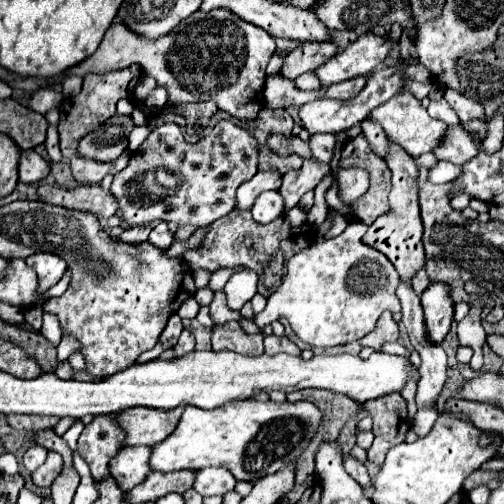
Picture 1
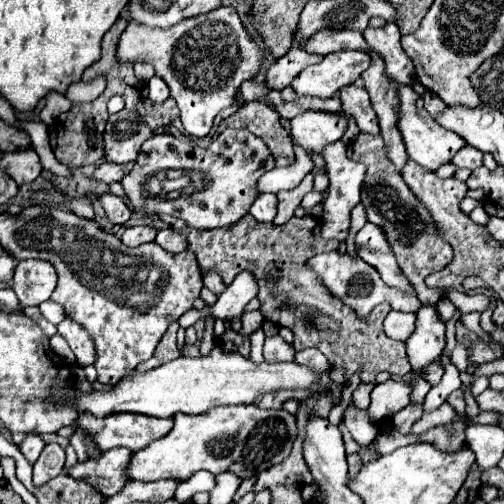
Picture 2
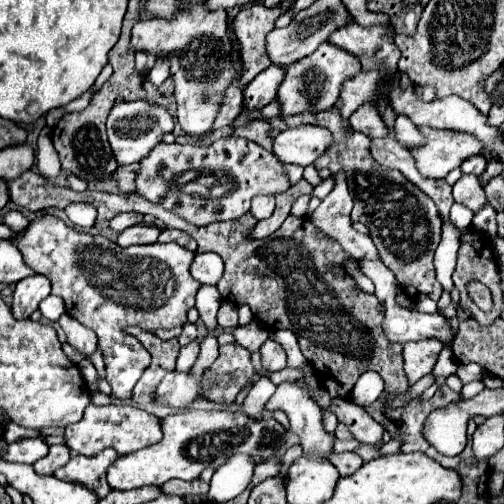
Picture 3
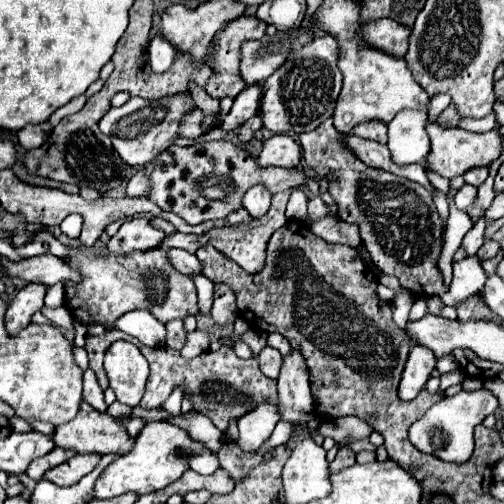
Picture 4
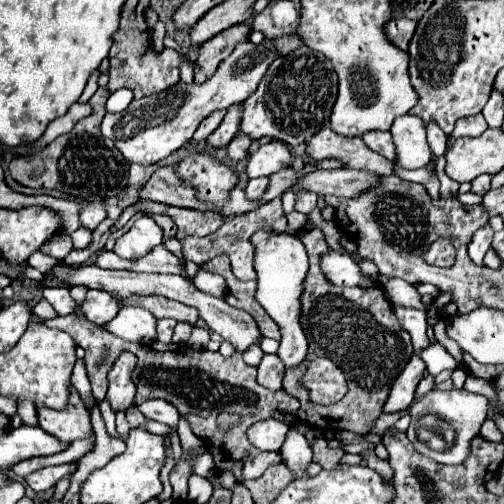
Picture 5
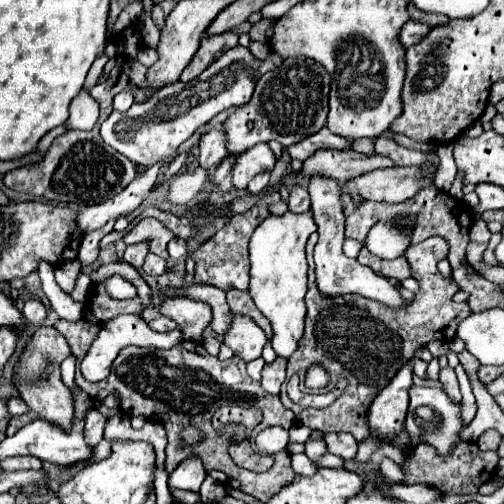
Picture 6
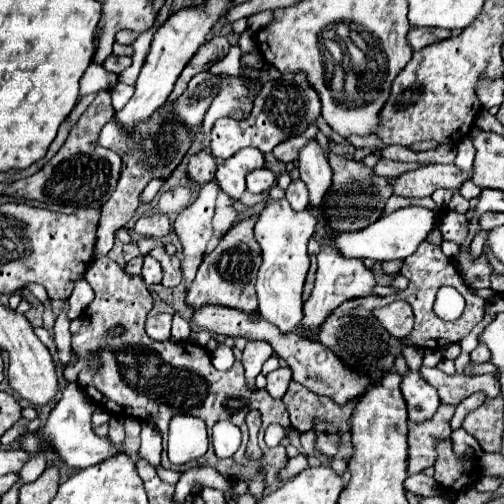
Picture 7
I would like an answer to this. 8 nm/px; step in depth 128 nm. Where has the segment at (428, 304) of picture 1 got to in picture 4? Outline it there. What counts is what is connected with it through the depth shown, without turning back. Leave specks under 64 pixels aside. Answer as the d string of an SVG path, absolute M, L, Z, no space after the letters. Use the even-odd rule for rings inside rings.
M414 344L408 354L406 368L402 372L398 394L402 400L412 400L428 382L432 370L436 366L436 356L430 348Z

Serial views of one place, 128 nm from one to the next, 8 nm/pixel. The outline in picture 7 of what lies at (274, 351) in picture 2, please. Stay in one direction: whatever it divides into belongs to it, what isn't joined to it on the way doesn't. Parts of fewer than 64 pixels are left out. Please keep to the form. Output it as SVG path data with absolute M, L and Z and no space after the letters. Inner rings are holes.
M278 368L274 372L270 372L266 376L268 384L266 384L266 390L274 396L274 398L282 398L286 388L288 388L288 382L292 378L292 370L290 368Z

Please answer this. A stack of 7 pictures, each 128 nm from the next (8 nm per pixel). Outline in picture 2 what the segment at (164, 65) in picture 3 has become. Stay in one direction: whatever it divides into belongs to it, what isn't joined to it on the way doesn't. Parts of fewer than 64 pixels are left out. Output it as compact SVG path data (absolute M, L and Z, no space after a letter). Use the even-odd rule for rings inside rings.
M152 78L150 82L148 82L148 98L152 100L152 102L156 102L156 104L162 104L166 98L168 98L168 86L166 86L166 82L162 80L162 78Z

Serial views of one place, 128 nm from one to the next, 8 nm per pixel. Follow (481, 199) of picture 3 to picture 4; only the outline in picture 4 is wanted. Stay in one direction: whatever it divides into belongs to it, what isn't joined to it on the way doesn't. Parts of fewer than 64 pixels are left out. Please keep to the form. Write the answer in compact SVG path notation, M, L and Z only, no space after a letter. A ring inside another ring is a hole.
M464 184L456 194L454 194L454 204L458 210L468 210L474 202L476 202L476 194L478 194L478 188L472 186L472 184ZM482 217L464 236L461 246L464 248L468 256L475 256L480 247L483 245L485 240L485 222L485 217Z

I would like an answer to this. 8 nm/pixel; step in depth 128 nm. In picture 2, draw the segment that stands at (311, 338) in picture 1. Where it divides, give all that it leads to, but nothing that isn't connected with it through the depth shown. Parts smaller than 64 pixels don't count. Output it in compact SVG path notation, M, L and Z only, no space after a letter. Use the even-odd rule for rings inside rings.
M332 250L332 252L322 252L318 256L314 256L312 260L306 262L306 266L320 276L322 284L326 286L326 290L330 292L332 298L340 300L344 306L352 308L356 312L356 316L362 320L366 318L378 304L382 302L388 302L394 310L402 310L402 312L416 312L422 304L418 298L412 298L408 294L402 294L402 292L396 292L394 288L386 286L384 280L380 278L378 270L374 266L370 266L368 262L364 262L358 254L350 256L348 252L338 252L338 250ZM258 328L258 330L254 330L252 334L250 334L250 342L252 342L252 354L250 354L250 358L254 358L254 360L262 360L262 328Z

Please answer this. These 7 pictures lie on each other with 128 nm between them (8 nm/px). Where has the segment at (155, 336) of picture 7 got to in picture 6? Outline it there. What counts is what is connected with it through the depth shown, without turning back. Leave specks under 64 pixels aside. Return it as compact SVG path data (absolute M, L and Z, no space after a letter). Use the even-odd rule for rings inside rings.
M158 316L158 318L154 318L152 322L148 322L148 326L150 326L152 330L156 330L156 332L170 332L170 330L176 328L176 322L170 320L170 318L166 318L166 316Z

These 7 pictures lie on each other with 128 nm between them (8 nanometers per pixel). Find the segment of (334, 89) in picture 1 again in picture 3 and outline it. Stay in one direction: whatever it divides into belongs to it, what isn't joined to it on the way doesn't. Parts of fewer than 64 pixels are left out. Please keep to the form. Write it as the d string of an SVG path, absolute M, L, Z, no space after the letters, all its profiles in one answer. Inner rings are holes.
M362 104L352 116L350 116L350 126L356 128L356 132L364 132L372 138L384 138L388 134L382 118L378 116L376 108L372 104Z

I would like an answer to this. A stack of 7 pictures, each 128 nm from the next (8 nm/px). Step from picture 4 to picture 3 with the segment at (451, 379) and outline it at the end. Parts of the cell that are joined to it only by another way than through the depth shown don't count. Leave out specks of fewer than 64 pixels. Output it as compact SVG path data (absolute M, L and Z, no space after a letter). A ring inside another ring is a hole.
M476 363L459 364L459 367L455 372L464 385L474 380L482 379L484 373L482 367Z

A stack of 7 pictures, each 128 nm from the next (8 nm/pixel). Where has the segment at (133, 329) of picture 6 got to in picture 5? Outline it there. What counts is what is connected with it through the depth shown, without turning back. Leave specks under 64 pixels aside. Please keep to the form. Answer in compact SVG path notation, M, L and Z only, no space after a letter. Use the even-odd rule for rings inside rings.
M178 322L176 324L176 328L174 328L174 344L184 344L184 342L188 342L188 338L190 338L190 332L192 332L192 326L188 326L186 322Z

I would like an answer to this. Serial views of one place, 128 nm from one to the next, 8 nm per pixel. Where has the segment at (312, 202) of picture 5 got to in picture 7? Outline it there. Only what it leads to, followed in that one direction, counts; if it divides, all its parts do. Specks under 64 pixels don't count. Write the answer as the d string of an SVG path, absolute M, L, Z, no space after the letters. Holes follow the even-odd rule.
M292 180L292 184L286 190L286 200L294 210L306 210L308 208L308 190L302 180Z

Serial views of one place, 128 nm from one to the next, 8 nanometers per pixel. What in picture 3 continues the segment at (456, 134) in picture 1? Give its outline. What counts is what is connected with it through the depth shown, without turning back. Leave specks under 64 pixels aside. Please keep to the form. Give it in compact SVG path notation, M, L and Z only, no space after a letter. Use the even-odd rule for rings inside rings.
M482 154L470 156L470 158L466 158L466 160L462 162L460 168L462 168L464 174L476 174L476 176L480 176L480 174L484 172L484 168L486 168L486 158L484 158Z

